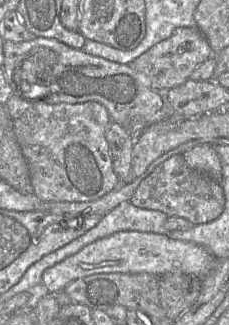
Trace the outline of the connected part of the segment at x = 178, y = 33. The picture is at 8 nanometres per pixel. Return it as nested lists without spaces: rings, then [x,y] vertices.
[[[179,27],[169,38],[155,44],[127,65],[141,73],[153,90],[166,94],[169,89],[184,84],[191,73],[211,56],[213,51],[209,42],[197,27]]]

